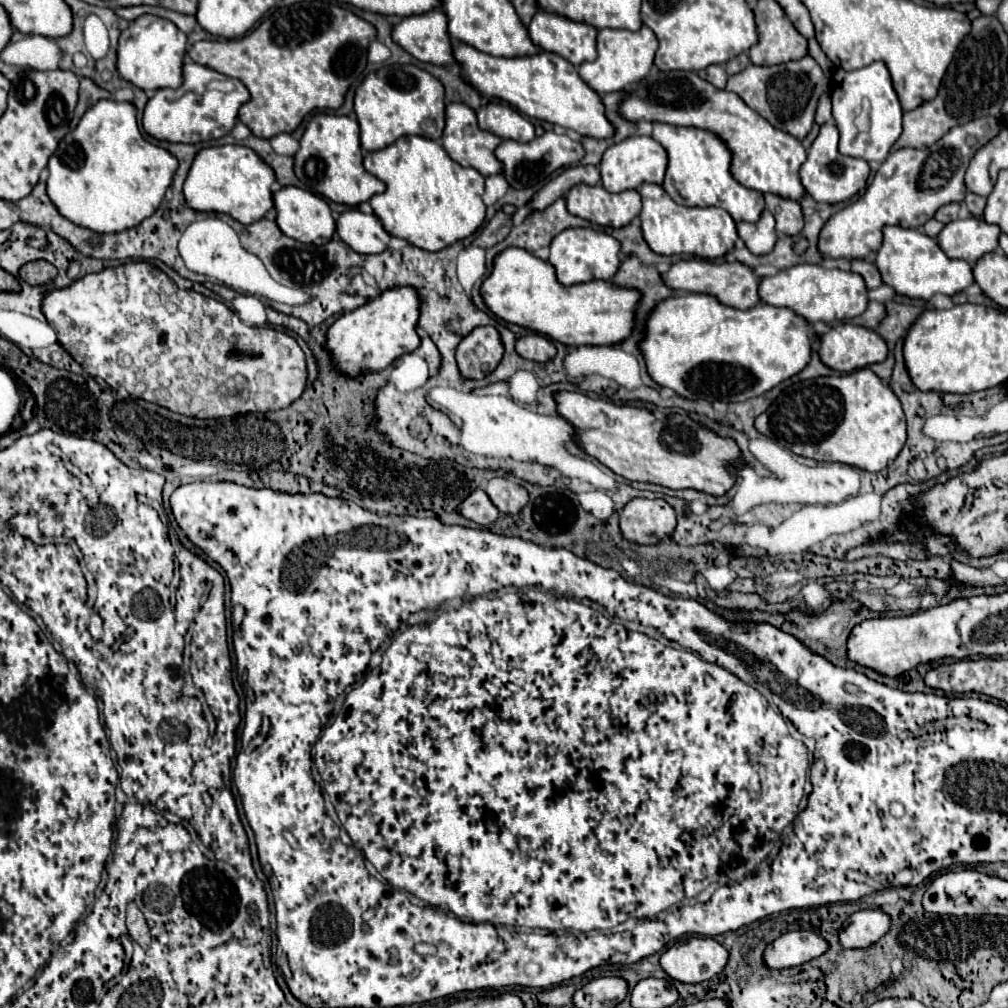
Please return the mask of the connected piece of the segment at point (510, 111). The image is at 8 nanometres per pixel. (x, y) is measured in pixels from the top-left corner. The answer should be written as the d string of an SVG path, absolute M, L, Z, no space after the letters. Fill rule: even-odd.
M487 103L477 112L479 128L499 135L501 139L515 139L521 143L535 139L535 129L527 117L505 103Z

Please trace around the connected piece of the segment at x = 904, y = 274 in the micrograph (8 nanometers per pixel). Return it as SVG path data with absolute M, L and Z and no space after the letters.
M885 227L883 229L883 245L877 251L875 265L883 277L885 285L891 285L899 295L911 299L931 299L937 293L955 295L969 285L975 283L973 269L967 261L949 259L939 247L937 239L917 231L903 227Z

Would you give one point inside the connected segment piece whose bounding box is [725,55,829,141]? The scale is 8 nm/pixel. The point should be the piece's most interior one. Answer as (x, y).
(786, 95)

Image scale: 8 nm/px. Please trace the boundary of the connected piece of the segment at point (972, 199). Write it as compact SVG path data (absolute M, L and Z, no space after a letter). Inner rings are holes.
M967 193L967 197L965 197L965 205L973 217L983 217L985 203L987 203L987 199L981 195L975 195L975 193Z

